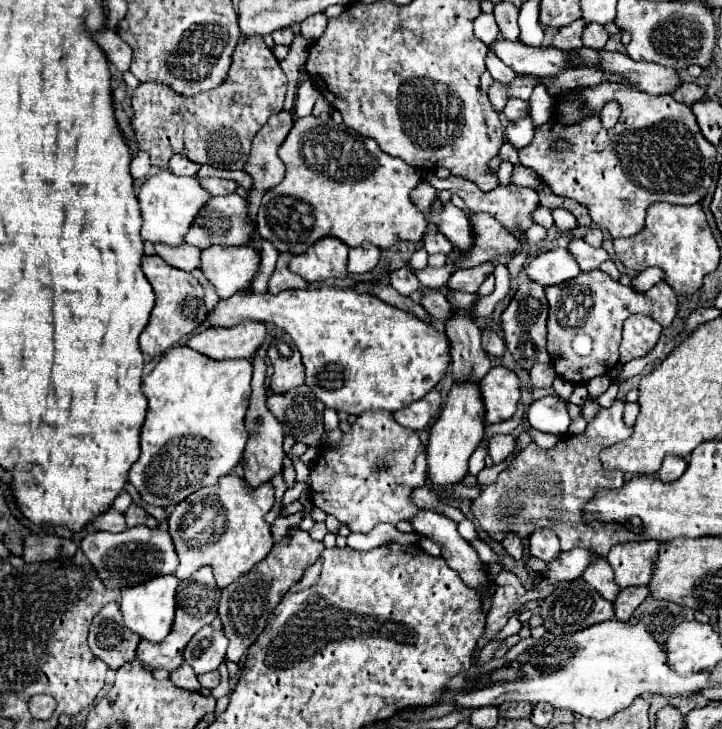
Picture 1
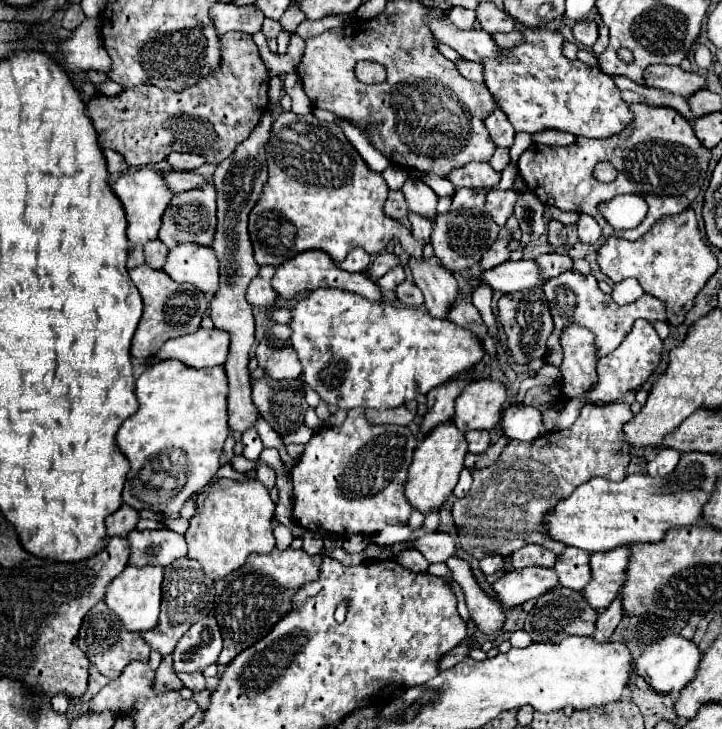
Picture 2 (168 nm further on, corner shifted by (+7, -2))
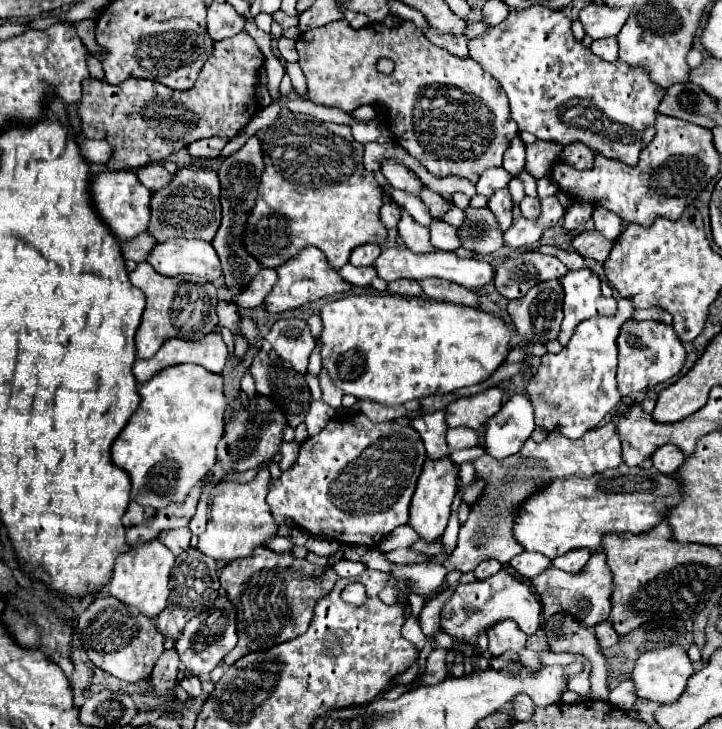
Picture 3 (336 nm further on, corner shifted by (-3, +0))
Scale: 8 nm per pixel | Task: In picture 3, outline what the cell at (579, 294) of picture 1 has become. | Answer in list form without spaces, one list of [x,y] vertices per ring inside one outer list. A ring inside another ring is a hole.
[[[570,270],[560,278],[564,288],[564,322],[560,330],[560,344],[566,346],[574,328],[590,316],[612,316],[616,312],[616,300],[604,298],[600,292],[600,278],[588,270]]]

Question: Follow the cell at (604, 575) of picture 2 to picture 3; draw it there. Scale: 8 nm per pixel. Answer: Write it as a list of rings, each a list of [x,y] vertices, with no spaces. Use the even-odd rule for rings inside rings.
[[[594,552],[590,556],[590,562],[578,574],[568,574],[568,572],[562,572],[558,568],[550,566],[542,574],[534,576],[530,580],[530,584],[540,598],[544,620],[550,620],[550,616],[554,616],[558,612],[566,612],[572,618],[578,618],[580,622],[584,622],[584,626],[592,628],[592,626],[608,620],[608,616],[610,616],[610,594],[614,590],[614,582],[612,582],[610,568],[606,564],[606,556],[600,552]]]

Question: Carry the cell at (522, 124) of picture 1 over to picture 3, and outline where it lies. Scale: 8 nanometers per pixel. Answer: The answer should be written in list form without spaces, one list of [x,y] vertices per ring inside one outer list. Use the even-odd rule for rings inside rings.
[[[490,168],[486,170],[486,174],[482,174],[482,178],[476,184],[476,194],[482,194],[486,198],[490,198],[496,190],[506,188],[510,182],[510,174],[502,168]]]

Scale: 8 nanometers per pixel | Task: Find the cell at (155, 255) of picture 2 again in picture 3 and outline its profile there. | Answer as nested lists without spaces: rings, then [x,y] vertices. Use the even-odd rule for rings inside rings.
[[[138,234],[138,238],[132,238],[130,242],[122,242],[120,248],[122,248],[124,258],[134,260],[134,262],[146,262],[146,256],[154,248],[154,244],[156,240],[152,236]]]

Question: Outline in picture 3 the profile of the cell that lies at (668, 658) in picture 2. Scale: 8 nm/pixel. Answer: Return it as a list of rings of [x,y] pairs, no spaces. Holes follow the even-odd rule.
[[[666,646],[666,648],[656,648],[644,652],[632,670],[632,682],[634,682],[634,692],[642,700],[658,702],[658,704],[670,704],[680,698],[680,694],[686,690],[686,682],[692,676],[692,662],[688,654],[680,646]]]

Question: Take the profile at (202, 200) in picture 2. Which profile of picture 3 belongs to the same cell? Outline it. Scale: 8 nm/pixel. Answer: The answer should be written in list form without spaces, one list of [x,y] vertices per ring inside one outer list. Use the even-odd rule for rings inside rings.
[[[192,164],[182,166],[174,172],[170,186],[166,186],[166,190],[154,190],[154,198],[150,198],[148,234],[158,242],[164,242],[168,238],[198,238],[198,240],[212,242],[218,226],[220,226],[220,182],[218,182],[218,174],[210,168],[192,166]]]

